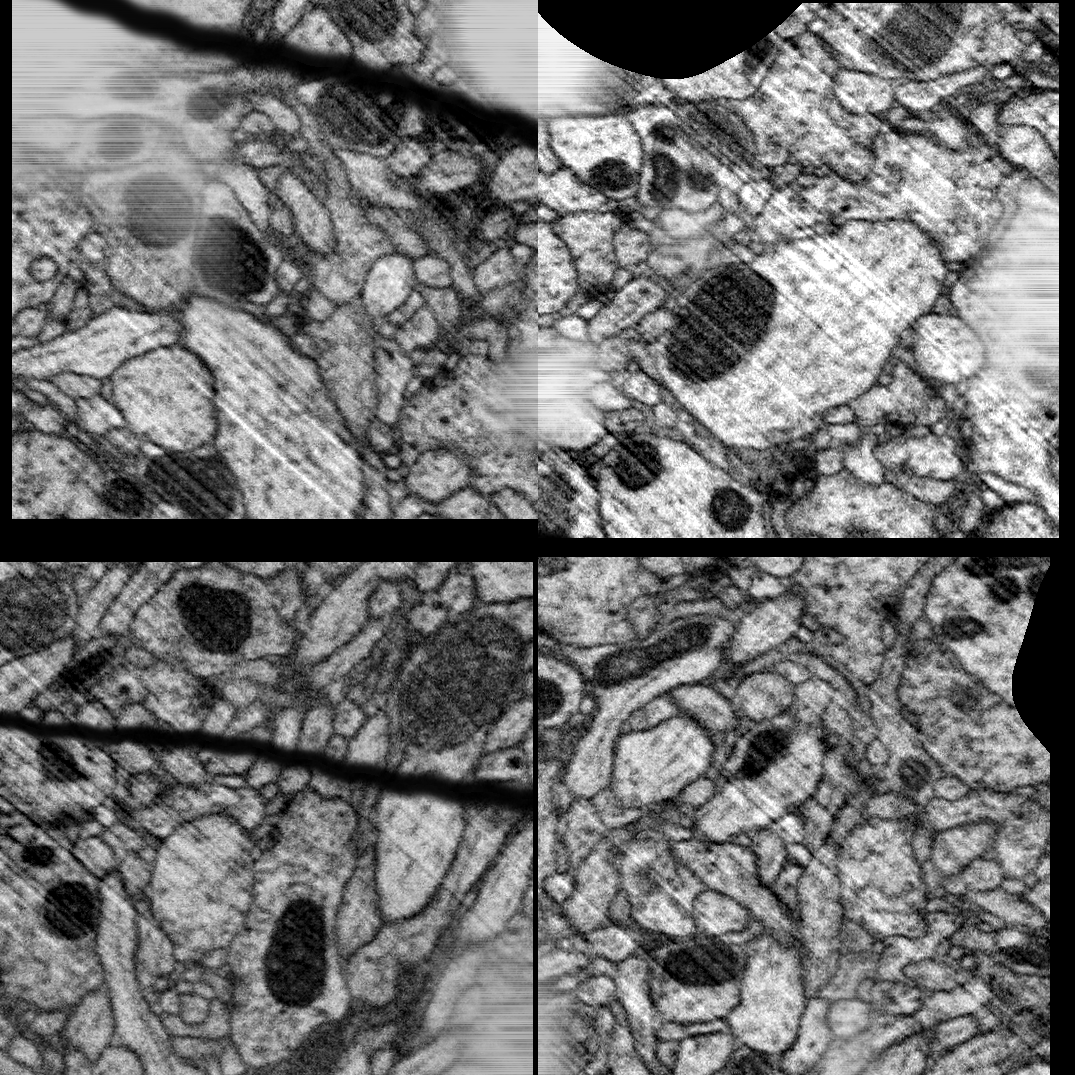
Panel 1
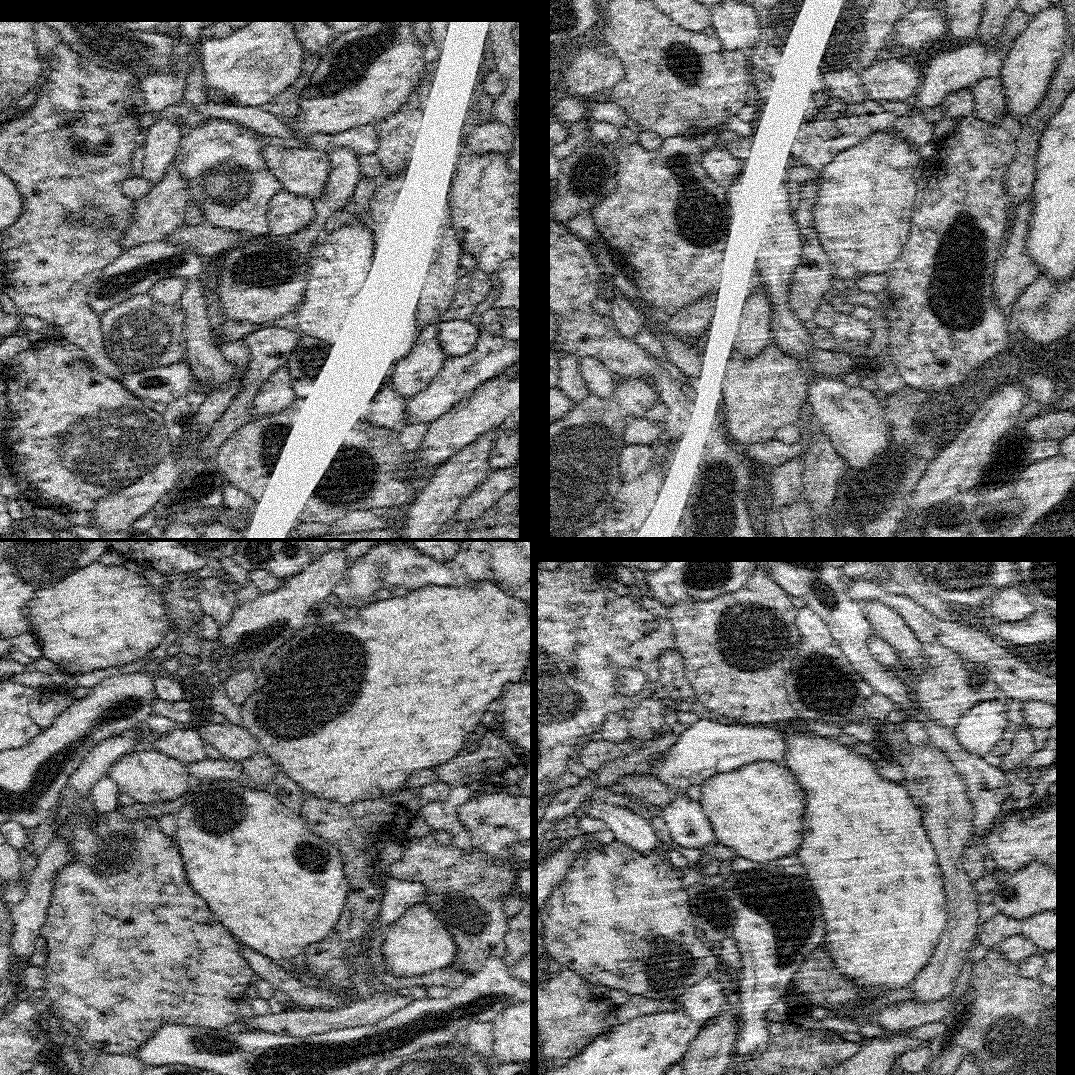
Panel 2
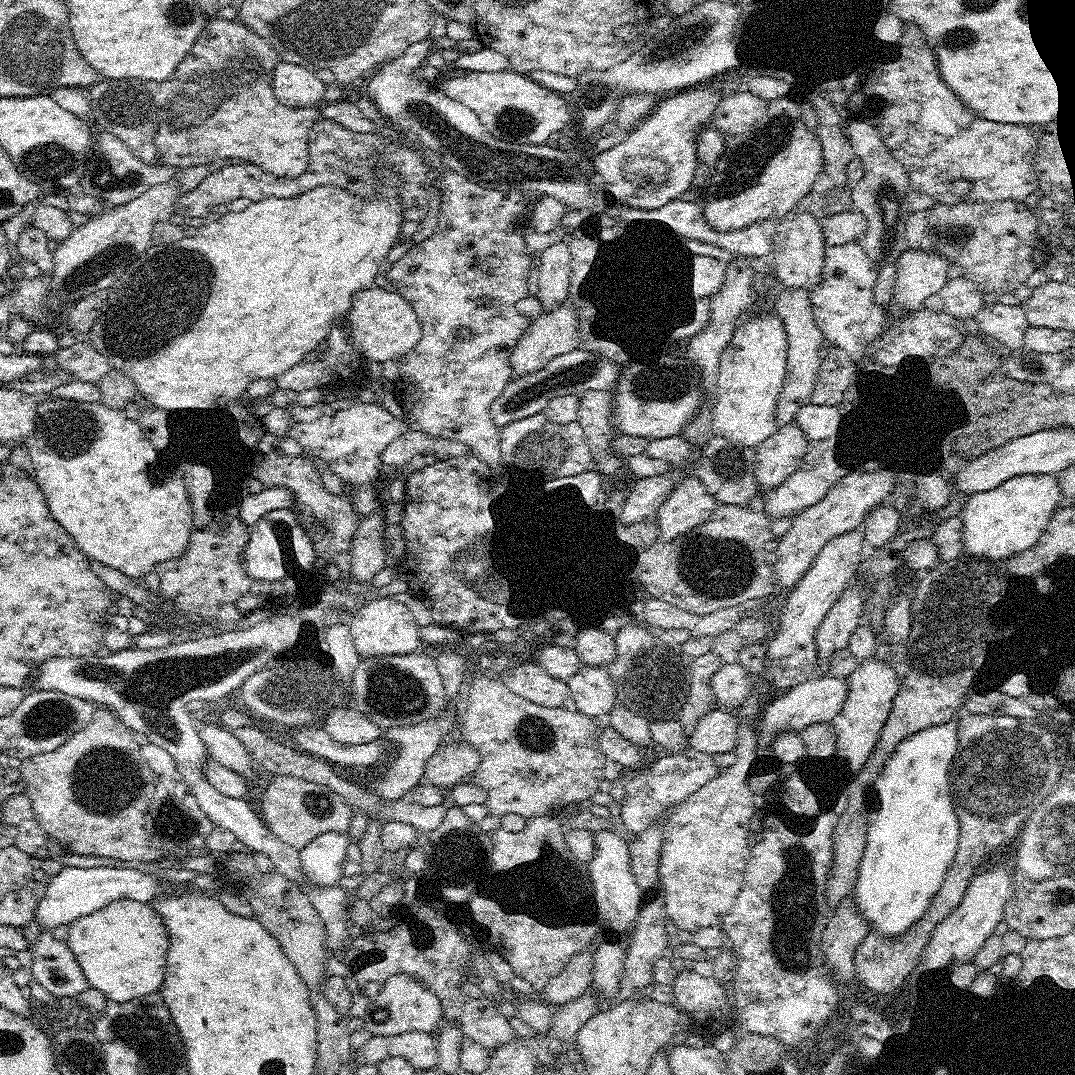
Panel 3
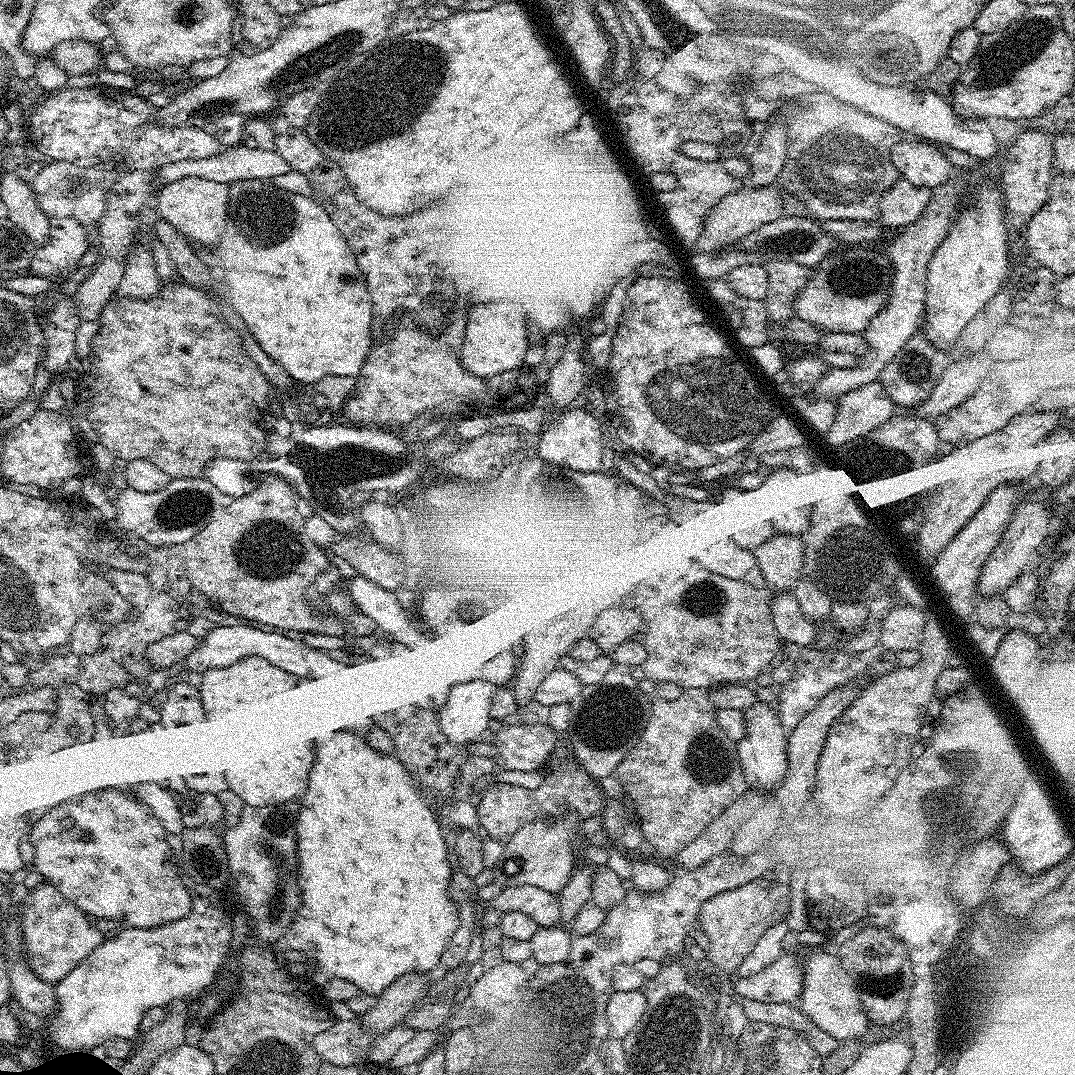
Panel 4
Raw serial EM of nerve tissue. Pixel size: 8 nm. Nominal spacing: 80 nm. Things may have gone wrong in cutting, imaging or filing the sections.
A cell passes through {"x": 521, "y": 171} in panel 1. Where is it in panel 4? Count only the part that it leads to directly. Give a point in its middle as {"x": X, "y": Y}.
{"x": 613, "y": 626}

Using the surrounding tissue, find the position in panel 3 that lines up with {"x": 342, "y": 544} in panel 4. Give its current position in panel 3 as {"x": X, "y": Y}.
{"x": 179, "y": 761}

